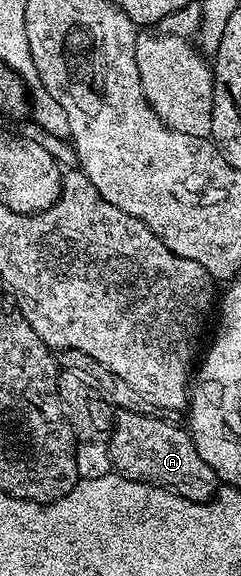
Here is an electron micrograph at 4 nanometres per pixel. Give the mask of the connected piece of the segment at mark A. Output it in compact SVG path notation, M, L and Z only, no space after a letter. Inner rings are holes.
M120 411L113 424L113 434L108 440L113 469L124 478L170 490L172 494L192 502L210 501L219 490L217 473L211 464L207 464L207 460L203 460L203 456L199 456L188 429L181 427L180 430L174 422Z

